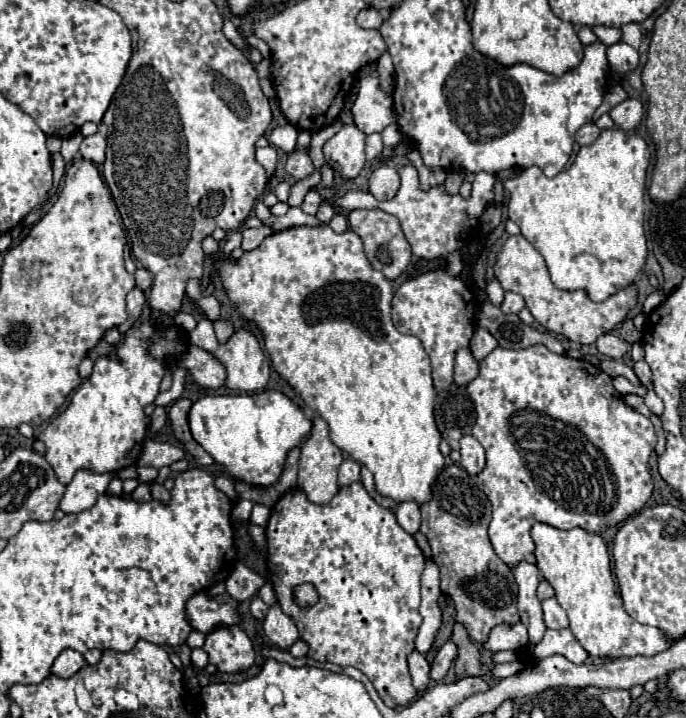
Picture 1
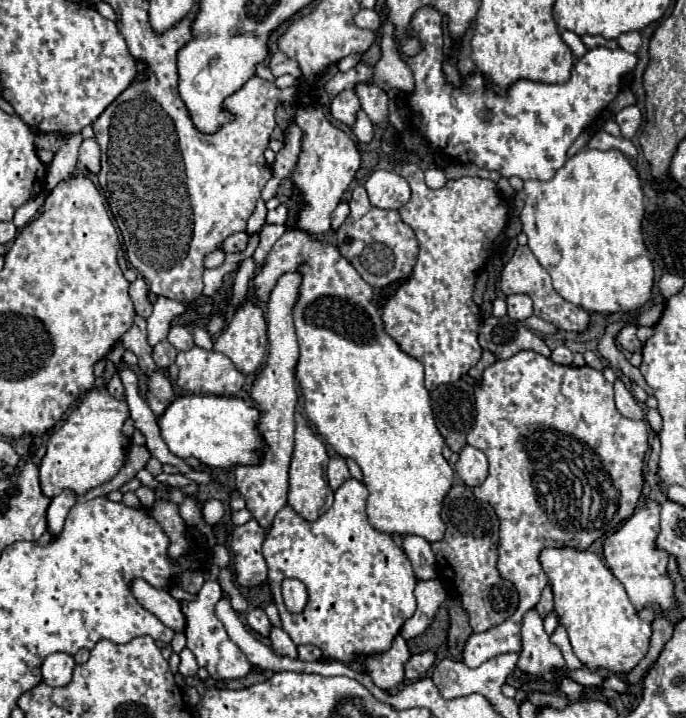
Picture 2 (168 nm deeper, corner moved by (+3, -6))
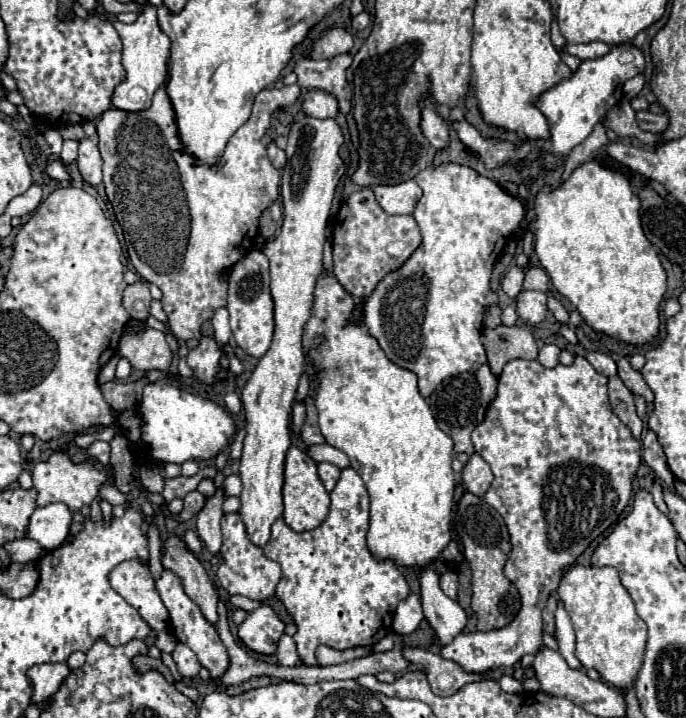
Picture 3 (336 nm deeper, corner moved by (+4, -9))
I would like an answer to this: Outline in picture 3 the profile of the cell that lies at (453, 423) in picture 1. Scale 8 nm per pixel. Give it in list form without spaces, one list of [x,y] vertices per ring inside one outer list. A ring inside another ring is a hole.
[[[465,372],[455,378],[443,380],[443,384],[427,398],[431,412],[437,420],[437,426],[453,438],[455,442],[455,452],[467,452],[473,454],[473,444],[471,444],[471,432],[477,424],[477,410],[479,410],[479,384],[473,374]]]

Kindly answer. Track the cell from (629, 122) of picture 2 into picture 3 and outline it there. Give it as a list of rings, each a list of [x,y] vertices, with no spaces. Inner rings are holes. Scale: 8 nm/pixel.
[[[637,112],[637,124],[641,130],[647,132],[663,132],[667,128],[667,116],[665,114],[653,114],[653,112]]]

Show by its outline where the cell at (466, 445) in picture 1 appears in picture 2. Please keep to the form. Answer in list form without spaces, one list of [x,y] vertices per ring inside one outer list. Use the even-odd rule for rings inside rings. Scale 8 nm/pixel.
[[[466,445],[460,451],[460,459],[456,463],[456,473],[460,475],[460,479],[468,487],[480,485],[488,477],[488,459],[486,459],[486,455],[480,449]]]

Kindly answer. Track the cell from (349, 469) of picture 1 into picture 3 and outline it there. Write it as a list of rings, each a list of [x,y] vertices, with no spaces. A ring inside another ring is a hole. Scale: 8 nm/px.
[[[321,462],[319,464],[319,478],[321,478],[321,482],[323,482],[327,492],[331,492],[335,488],[339,476],[341,476],[341,470],[337,466],[333,466],[329,462]]]

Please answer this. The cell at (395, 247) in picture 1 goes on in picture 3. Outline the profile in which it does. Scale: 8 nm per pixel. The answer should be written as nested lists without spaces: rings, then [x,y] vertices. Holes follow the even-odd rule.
[[[361,188],[359,192],[351,194],[345,200],[345,204],[341,206],[341,210],[337,214],[335,226],[333,226],[333,274],[343,284],[343,288],[347,288],[353,296],[367,298],[367,296],[371,296],[375,286],[389,272],[395,272],[397,268],[401,268],[407,262],[407,258],[419,248],[419,244],[421,244],[421,234],[419,234],[419,226],[415,224],[413,216],[385,214],[379,208],[379,204],[375,202],[375,196],[373,196],[371,188]]]

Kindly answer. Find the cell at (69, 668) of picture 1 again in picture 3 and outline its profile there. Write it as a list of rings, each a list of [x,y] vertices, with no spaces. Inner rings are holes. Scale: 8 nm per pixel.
[[[45,662],[29,668],[27,676],[33,682],[33,702],[43,702],[53,696],[63,680],[69,676],[67,662]]]

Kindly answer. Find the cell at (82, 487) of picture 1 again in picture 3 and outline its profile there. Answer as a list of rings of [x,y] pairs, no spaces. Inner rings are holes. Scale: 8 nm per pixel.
[[[47,504],[43,508],[37,508],[29,520],[29,538],[37,540],[43,548],[57,548],[65,542],[71,530],[71,510],[61,504]]]

